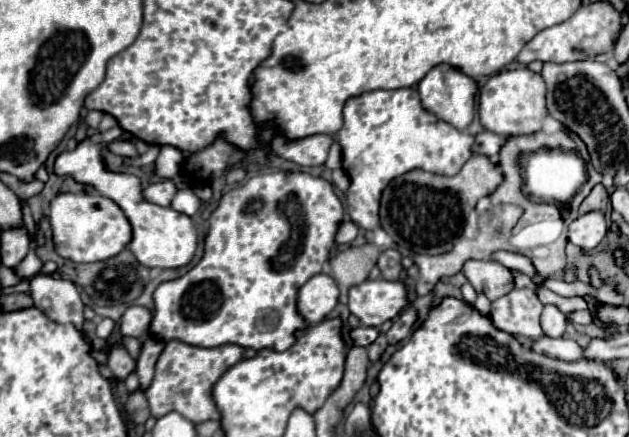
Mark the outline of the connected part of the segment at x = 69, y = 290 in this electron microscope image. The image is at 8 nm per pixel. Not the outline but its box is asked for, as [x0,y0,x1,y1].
[30,273,84,329]

